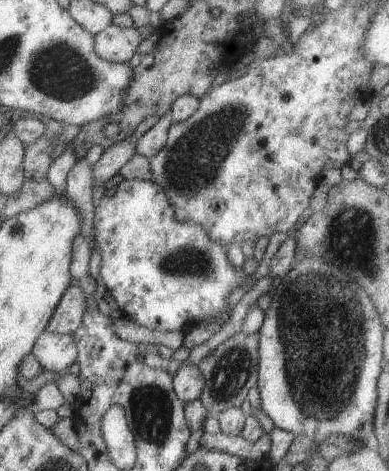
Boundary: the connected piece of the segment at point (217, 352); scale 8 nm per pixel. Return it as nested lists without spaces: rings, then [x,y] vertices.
[[[258,331],[243,335],[237,332],[209,351],[196,364],[204,377],[203,389],[198,399],[207,415],[216,415],[231,407],[239,407],[249,390],[256,385],[258,376]]]

